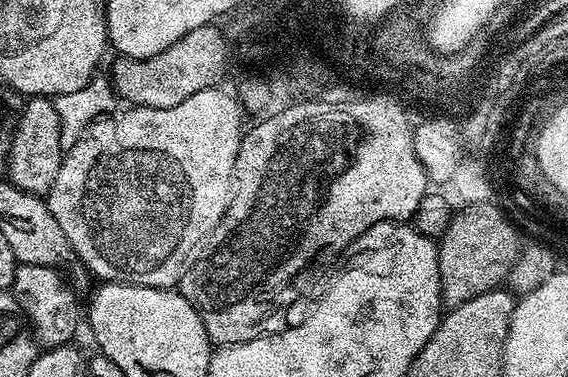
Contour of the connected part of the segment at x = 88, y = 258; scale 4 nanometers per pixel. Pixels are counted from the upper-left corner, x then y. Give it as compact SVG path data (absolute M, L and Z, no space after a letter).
M220 87L199 90L199 94L191 94L187 102L179 102L179 106L170 108L138 108L126 107L126 112L114 111L104 115L93 122L73 146L68 148L59 166L59 174L54 178L54 184L48 190L47 203L51 214L55 214L55 222L59 222L59 230L67 238L67 242L73 247L74 257L82 260L95 275L98 281L112 282L115 284L138 284L148 288L172 289L180 285L182 274L189 269L198 255L199 249L208 241L212 232L217 229L219 222L227 214L229 209L229 177L232 175L234 157L241 149L241 116L243 109L238 103L236 95L221 92Z

